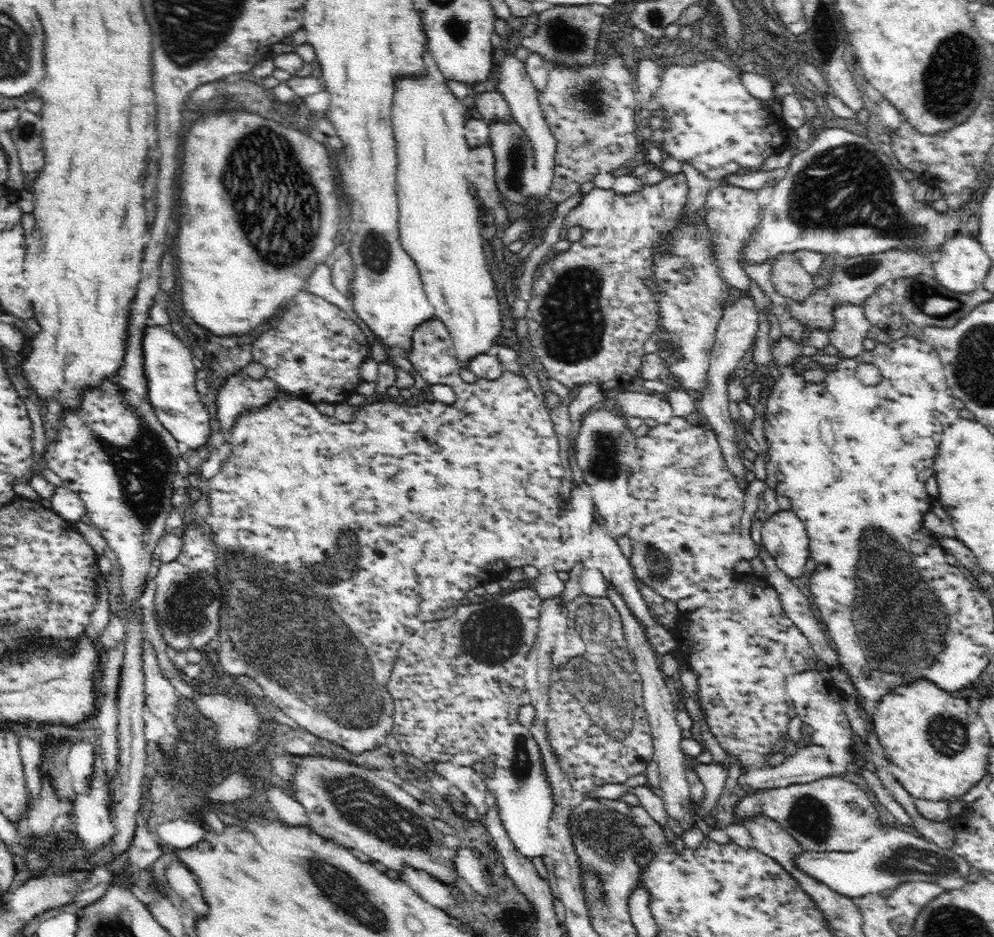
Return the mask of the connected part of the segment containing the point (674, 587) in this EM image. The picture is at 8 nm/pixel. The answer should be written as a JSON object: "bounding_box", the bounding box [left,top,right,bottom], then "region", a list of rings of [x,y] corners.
{"bounding_box":[628,415,745,614],"region":[[[672,415],[668,422],[658,423],[656,426],[647,427],[647,433],[645,435],[640,435],[640,438],[636,438],[636,448],[642,450],[642,456],[630,466],[630,486],[634,486],[636,490],[636,496],[642,498],[642,492],[648,492],[648,490],[654,490],[654,494],[658,496],[654,502],[654,508],[650,508],[646,514],[636,514],[632,524],[630,524],[630,530],[628,530],[628,538],[632,541],[632,555],[629,558],[629,563],[632,565],[632,568],[635,570],[636,578],[640,579],[642,583],[650,586],[654,591],[660,593],[660,596],[674,602],[682,614],[683,612],[688,612],[688,608],[696,608],[693,597],[700,596],[704,600],[705,590],[707,592],[716,592],[716,588],[724,588],[724,584],[728,584],[728,580],[733,580],[735,578],[736,572],[734,566],[740,562],[741,557],[738,555],[738,544],[736,540],[740,536],[740,516],[742,516],[742,506],[744,506],[744,494],[745,490],[742,490],[734,475],[730,472],[730,469],[727,467],[726,461],[723,457],[722,449],[719,445],[718,437],[716,433],[704,425],[690,424],[686,419]]]}

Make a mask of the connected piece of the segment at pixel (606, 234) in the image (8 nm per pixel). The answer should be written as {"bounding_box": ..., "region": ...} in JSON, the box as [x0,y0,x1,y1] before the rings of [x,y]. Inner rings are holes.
{"bounding_box":[525,173,688,391],"region":[[[683,173],[678,175],[666,175],[658,184],[644,184],[639,192],[631,194],[617,194],[612,202],[612,211],[614,215],[609,220],[609,225],[604,232],[596,230],[583,231],[582,238],[577,242],[571,243],[569,249],[564,252],[557,252],[556,255],[549,261],[543,262],[537,273],[538,280],[533,282],[531,288],[532,298],[527,305],[525,318],[528,323],[528,338],[530,338],[530,346],[534,350],[534,356],[540,358],[539,364],[543,366],[547,378],[558,380],[560,384],[564,384],[566,388],[571,389],[580,384],[598,384],[600,390],[619,391],[622,390],[622,384],[629,382],[631,385],[637,385],[640,377],[640,369],[642,360],[646,352],[644,351],[644,342],[652,338],[653,333],[658,327],[658,307],[654,300],[652,291],[642,281],[650,279],[655,274],[655,256],[659,254],[659,245],[662,240],[670,238],[672,228],[676,226],[677,216],[682,208],[686,206],[688,200],[687,180]]]}

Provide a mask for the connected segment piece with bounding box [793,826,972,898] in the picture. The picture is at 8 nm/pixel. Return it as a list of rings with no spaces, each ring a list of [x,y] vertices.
[[[886,826],[884,830],[874,834],[870,842],[864,842],[864,848],[860,848],[860,850],[816,852],[804,849],[793,861],[797,868],[810,874],[812,878],[823,882],[834,892],[850,898],[880,893],[878,890],[894,888],[894,886],[908,881],[935,883],[940,882],[942,876],[950,876],[950,874],[956,874],[958,878],[966,878],[966,880],[972,876],[969,871],[972,866],[965,858],[954,854],[951,850],[940,848],[936,843],[924,839],[909,829],[897,826]]]

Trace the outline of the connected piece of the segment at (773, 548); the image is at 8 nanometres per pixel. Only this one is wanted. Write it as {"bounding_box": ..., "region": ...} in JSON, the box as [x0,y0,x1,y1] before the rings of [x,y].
{"bounding_box":[761,510,809,576],"region":[[[779,510],[763,522],[761,543],[786,576],[802,576],[809,539],[803,523],[791,510]]]}

